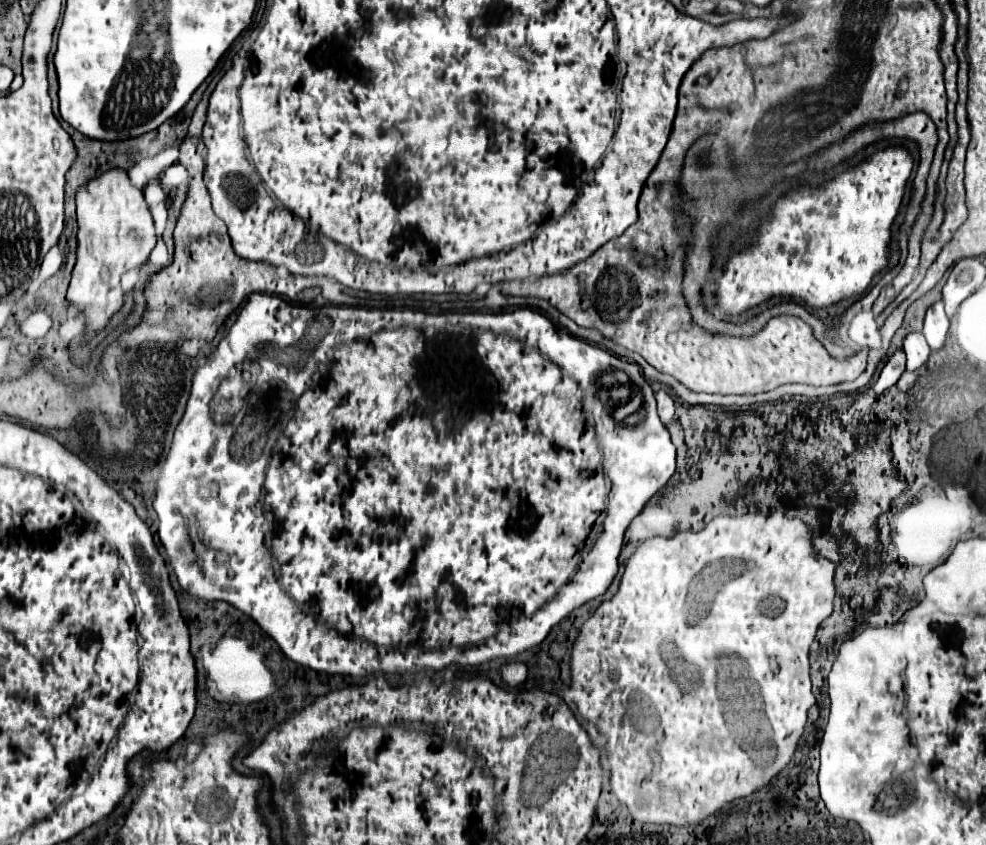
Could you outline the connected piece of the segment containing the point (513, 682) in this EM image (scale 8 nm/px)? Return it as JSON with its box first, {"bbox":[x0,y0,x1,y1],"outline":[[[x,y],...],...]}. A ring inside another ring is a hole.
{"bbox":[501,662,527,686],"outline":[[[509,662],[501,668],[501,676],[507,682],[507,686],[519,686],[527,678],[527,666],[521,662]]]}

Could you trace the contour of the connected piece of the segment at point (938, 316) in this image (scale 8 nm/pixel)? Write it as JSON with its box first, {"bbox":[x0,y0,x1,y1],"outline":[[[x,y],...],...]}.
{"bbox":[923,302,949,350],"outline":[[[935,302],[927,314],[925,314],[925,326],[923,326],[923,334],[927,338],[927,344],[931,346],[931,350],[939,350],[945,342],[949,330],[949,318],[945,316],[943,310],[943,302]]]}

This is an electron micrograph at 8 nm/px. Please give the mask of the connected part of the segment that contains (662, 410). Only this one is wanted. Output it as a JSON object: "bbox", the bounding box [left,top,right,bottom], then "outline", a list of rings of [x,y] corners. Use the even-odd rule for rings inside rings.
{"bbox":[655,390,675,424],"outline":[[[659,390],[655,394],[655,398],[657,398],[657,414],[659,414],[661,422],[669,424],[673,420],[673,414],[675,414],[675,402],[673,402],[673,398],[665,390]]]}

